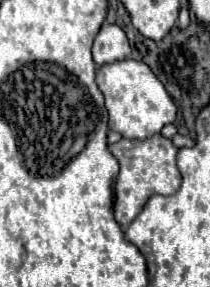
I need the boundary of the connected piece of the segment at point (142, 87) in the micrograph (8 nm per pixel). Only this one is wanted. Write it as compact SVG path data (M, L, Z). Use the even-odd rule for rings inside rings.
M125 58L97 68L97 86L105 96L105 106L109 110L109 128L119 132L123 138L145 140L157 132L165 124L175 122L177 106L167 94L165 86L145 62Z

